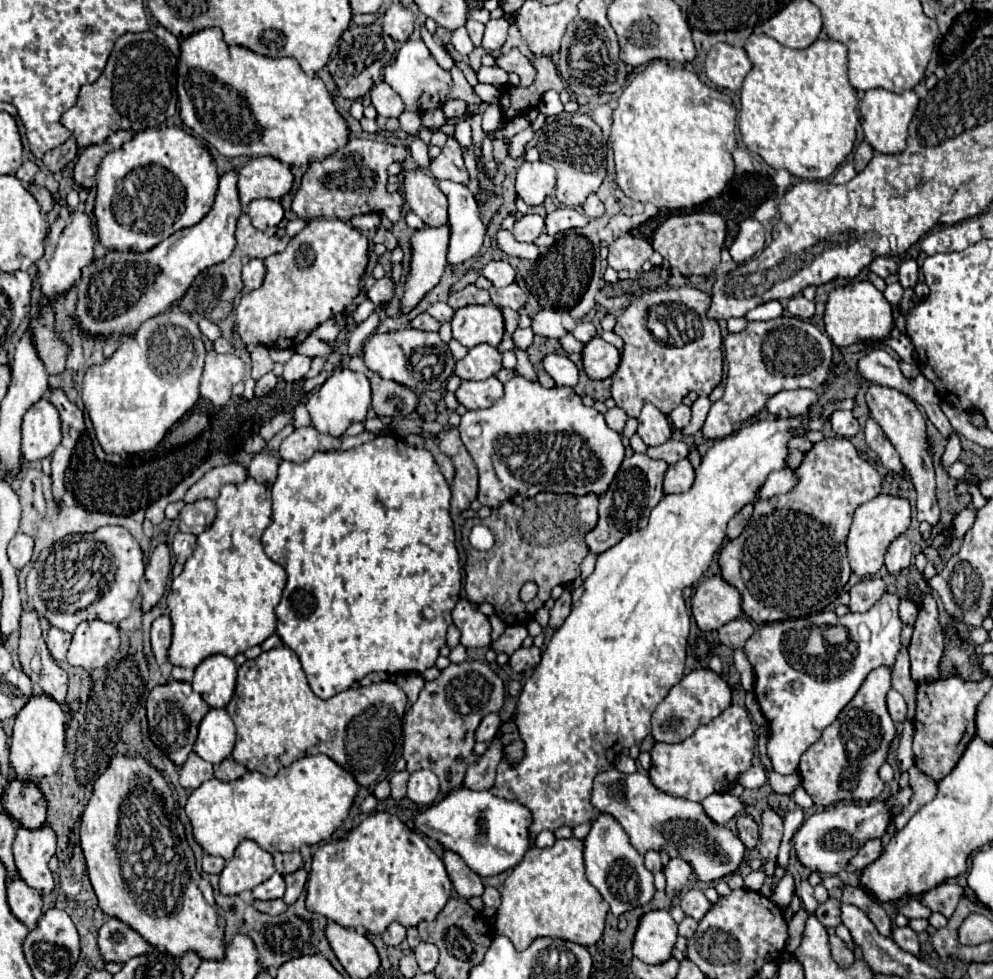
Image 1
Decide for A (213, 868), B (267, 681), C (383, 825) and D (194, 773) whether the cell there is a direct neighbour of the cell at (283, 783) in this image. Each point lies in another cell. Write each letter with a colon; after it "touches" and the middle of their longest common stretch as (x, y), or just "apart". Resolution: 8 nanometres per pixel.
A: touches (216, 855)
B: touches (308, 756)
C: touches (323, 842)
D: touches (201, 783)

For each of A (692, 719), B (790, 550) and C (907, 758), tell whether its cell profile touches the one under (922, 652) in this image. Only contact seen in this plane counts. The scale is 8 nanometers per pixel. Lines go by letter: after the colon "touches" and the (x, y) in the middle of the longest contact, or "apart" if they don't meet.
A: apart
B: apart
C: apart

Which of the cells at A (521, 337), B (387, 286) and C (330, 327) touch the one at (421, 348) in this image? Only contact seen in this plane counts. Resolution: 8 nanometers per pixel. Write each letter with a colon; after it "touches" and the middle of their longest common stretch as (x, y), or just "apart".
A: apart
B: apart
C: apart

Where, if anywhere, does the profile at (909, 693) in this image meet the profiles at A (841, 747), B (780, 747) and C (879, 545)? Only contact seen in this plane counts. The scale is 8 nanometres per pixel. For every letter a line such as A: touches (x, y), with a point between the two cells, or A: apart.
A: touches (890, 678)
B: touches (899, 647)
C: apart

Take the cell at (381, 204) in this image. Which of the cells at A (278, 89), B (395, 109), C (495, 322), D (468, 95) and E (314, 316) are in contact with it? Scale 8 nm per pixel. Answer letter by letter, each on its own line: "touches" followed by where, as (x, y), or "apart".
A: touches (331, 155)
B: apart
C: apart
D: apart
E: touches (328, 217)

